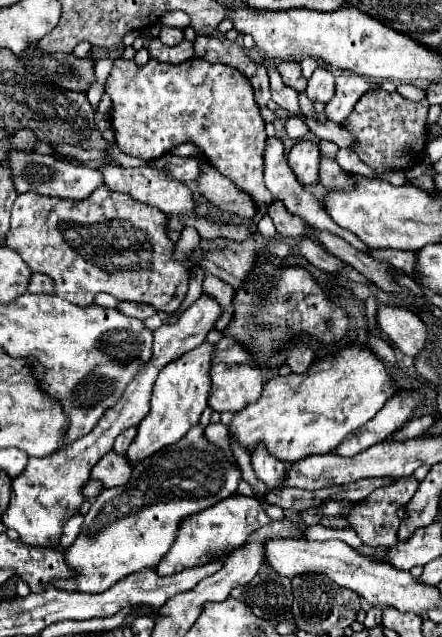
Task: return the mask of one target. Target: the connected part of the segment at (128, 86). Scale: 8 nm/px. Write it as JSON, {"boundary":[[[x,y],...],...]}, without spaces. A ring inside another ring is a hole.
{"boundary":[[[197,57],[179,65],[149,59],[143,67],[135,61],[117,59],[105,91],[113,101],[111,125],[123,153],[151,161],[181,143],[195,143],[221,175],[251,195],[257,207],[251,223],[257,225],[267,215],[267,207],[275,199],[263,183],[265,121],[253,99],[253,87],[237,69],[223,63],[205,63]]]}

